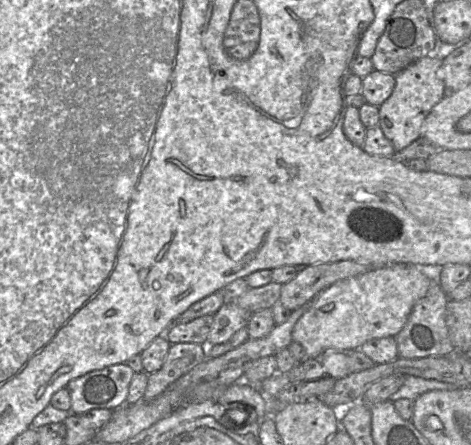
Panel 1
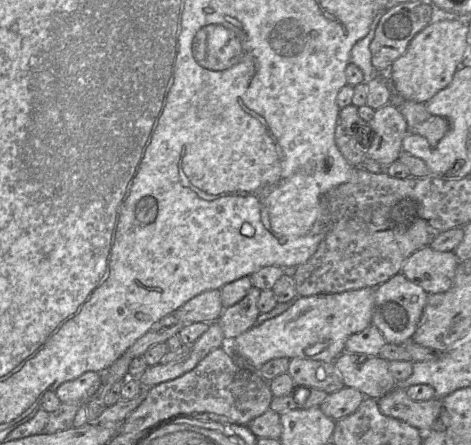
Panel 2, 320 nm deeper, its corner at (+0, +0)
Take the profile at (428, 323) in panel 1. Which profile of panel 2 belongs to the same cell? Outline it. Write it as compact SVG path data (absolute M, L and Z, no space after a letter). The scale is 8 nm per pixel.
M399 273L375 288L372 324L382 333L386 343L401 345L412 338L421 320L428 294Z

